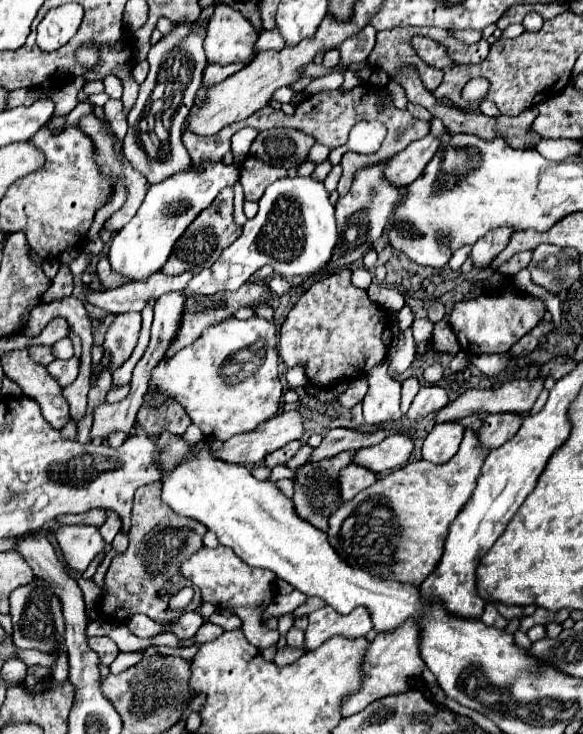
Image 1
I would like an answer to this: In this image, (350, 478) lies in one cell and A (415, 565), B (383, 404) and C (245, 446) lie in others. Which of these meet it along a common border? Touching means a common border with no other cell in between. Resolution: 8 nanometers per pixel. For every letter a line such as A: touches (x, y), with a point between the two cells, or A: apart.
A: touches (363, 489)
B: apart
C: apart

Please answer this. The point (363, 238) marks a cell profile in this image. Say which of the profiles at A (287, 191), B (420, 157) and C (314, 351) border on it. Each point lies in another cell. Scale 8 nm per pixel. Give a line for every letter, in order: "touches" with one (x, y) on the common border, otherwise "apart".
A: touches (337, 238)
B: touches (387, 178)
C: touches (338, 269)

